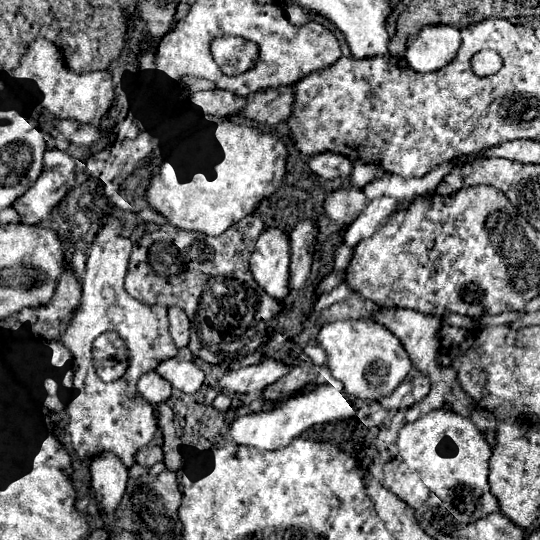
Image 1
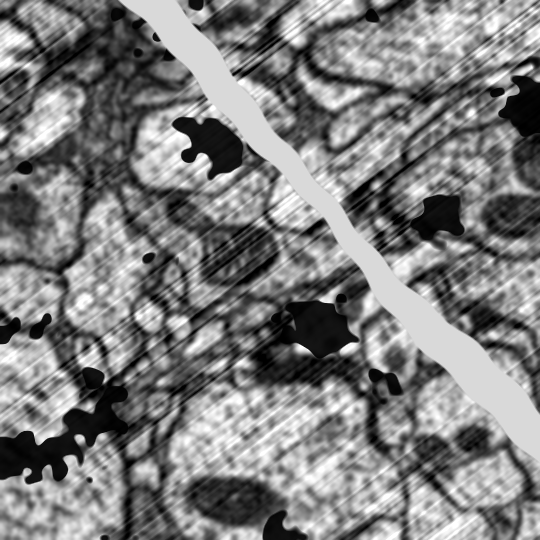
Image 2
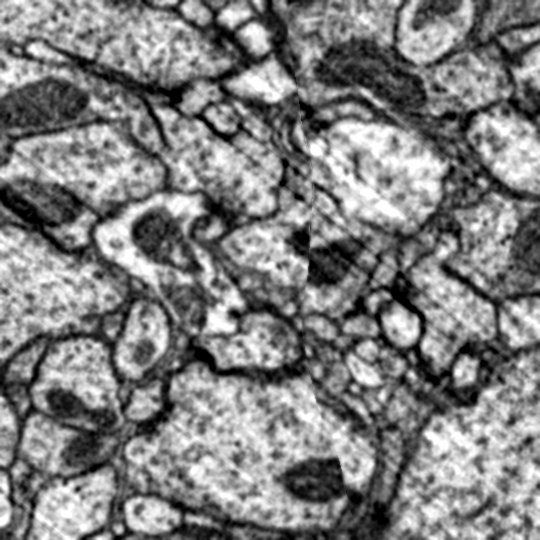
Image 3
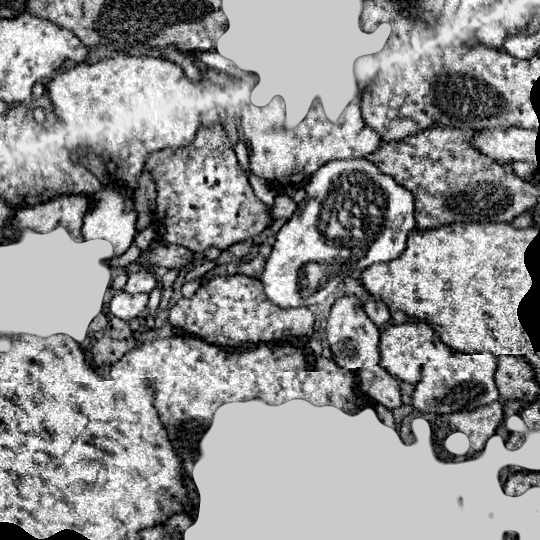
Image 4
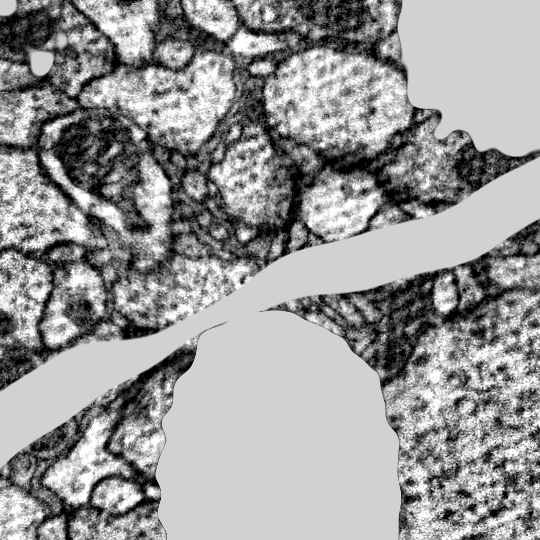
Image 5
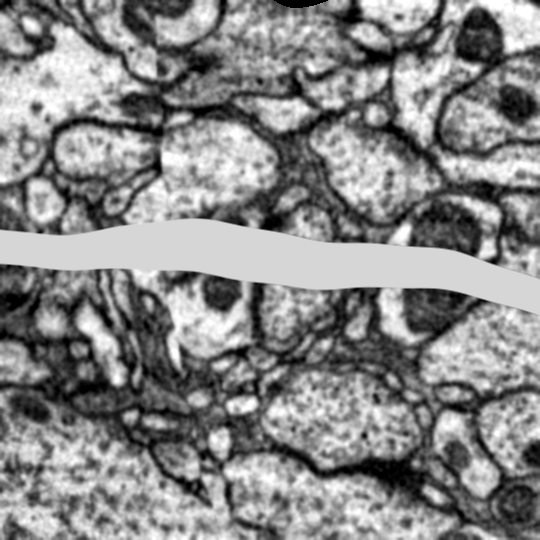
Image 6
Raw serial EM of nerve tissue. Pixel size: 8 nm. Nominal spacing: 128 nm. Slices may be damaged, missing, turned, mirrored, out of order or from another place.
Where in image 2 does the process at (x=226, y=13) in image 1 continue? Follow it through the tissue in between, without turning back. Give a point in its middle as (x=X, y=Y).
(x=323, y=2)

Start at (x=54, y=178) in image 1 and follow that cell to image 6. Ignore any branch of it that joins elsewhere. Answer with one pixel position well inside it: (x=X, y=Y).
(x=86, y=149)

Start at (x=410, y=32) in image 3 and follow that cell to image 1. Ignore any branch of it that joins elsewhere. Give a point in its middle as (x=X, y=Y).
(x=221, y=103)

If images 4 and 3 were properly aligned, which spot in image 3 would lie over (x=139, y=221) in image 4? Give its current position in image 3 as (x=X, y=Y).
(x=373, y=296)

